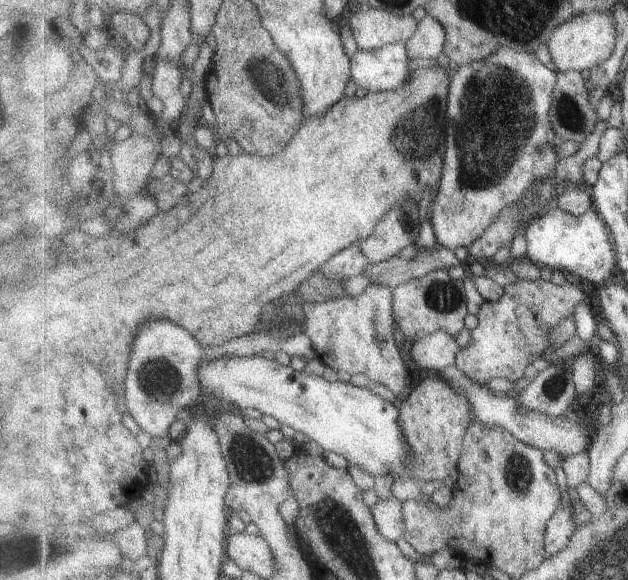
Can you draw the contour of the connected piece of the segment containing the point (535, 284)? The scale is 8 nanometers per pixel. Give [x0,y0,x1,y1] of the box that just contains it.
[456,278,590,384]

